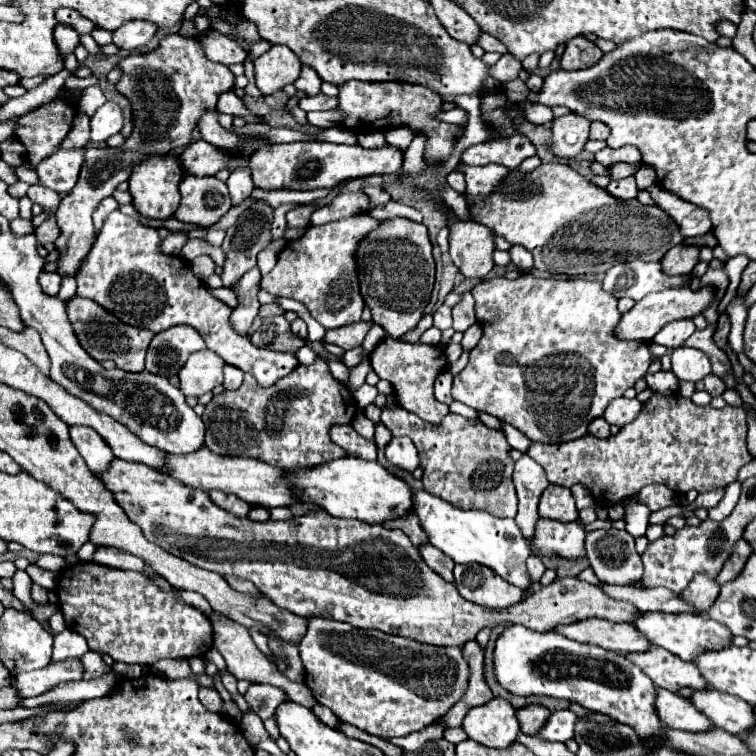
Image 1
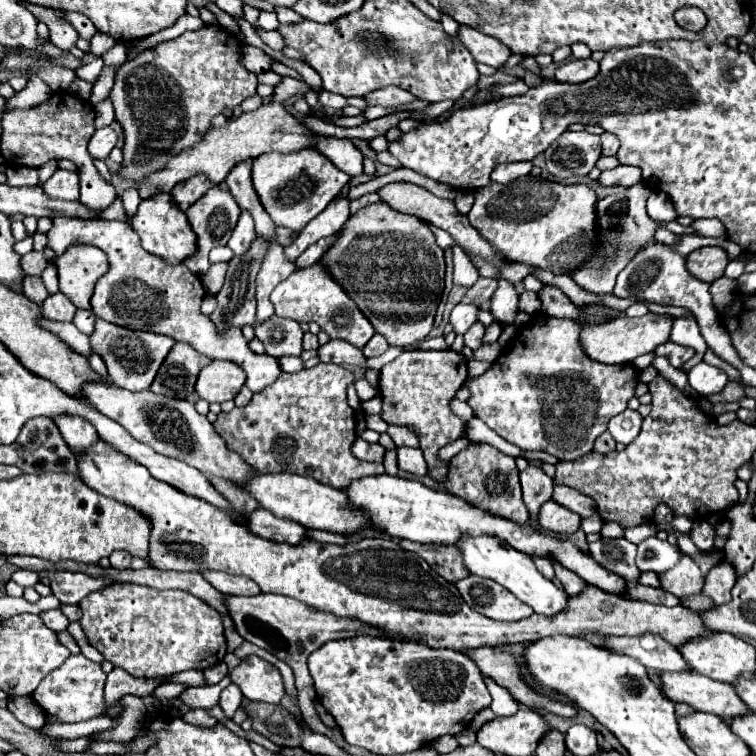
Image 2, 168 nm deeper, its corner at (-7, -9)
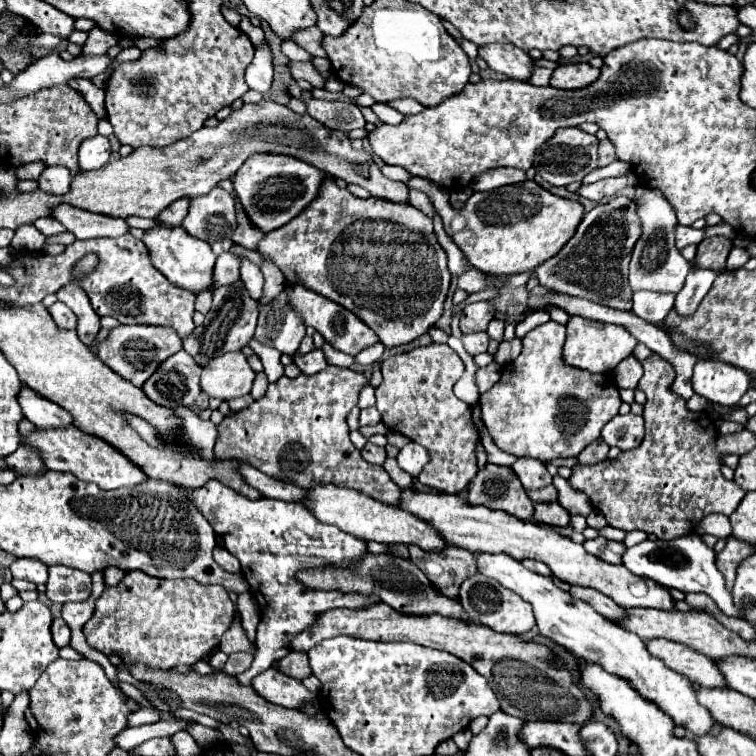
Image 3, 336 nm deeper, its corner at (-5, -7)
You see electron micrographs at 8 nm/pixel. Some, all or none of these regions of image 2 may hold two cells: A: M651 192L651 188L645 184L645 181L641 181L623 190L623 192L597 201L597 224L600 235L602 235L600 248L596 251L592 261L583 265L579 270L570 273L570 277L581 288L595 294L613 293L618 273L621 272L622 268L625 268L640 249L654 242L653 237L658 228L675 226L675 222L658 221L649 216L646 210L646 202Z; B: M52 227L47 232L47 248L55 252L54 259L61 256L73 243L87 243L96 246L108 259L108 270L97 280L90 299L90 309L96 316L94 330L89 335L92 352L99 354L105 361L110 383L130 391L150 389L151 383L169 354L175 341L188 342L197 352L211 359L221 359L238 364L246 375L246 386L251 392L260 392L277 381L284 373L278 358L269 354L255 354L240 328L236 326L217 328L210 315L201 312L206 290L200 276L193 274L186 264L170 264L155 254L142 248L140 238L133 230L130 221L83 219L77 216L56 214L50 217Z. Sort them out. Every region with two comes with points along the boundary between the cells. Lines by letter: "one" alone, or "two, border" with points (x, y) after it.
A: one
B: two, border (96, 318), (100, 317), (130, 329), (162, 333), (174, 341)

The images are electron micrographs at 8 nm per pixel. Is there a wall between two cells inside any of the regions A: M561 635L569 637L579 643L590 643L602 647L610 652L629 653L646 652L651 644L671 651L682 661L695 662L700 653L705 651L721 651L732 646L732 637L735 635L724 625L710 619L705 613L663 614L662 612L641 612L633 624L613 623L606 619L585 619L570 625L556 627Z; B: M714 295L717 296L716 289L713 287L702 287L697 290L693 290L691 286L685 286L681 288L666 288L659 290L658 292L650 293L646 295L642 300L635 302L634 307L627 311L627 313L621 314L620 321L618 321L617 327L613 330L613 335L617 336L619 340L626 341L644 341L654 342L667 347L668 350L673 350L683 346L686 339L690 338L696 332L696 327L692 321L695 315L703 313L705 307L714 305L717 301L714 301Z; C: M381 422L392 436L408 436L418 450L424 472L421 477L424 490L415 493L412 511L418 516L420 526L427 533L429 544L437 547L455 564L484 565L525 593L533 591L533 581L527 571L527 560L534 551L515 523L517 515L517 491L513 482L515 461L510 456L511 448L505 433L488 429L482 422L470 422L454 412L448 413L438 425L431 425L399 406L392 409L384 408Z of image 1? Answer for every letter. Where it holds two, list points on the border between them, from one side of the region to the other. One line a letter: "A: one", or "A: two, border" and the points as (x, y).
A: two, border (633, 623), (643, 634), (650, 644)
B: two, border (691, 319), (679, 318), (668, 322), (653, 339)
C: two, border (424, 490), (435, 494), (454, 506), (464, 509), (486, 510), (500, 517), (514, 518)

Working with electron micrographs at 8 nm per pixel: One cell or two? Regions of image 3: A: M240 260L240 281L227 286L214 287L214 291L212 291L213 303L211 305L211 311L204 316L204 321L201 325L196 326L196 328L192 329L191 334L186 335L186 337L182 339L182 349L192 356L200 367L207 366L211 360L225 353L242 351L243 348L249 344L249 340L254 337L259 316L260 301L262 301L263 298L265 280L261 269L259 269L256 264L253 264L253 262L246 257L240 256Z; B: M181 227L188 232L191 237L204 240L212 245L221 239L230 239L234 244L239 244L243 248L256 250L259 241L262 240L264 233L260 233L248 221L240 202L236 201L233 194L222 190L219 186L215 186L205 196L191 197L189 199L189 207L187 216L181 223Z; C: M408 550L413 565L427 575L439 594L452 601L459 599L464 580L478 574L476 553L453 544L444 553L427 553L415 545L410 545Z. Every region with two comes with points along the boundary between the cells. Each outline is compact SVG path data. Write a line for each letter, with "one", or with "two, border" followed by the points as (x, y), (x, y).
A: two, border (240, 281), (250, 296), (259, 303)
B: two, border (236, 201), (236, 226), (230, 239)
C: one

